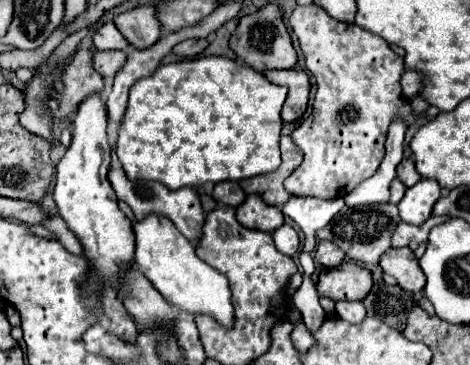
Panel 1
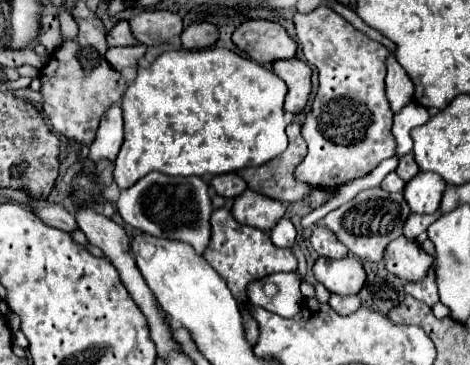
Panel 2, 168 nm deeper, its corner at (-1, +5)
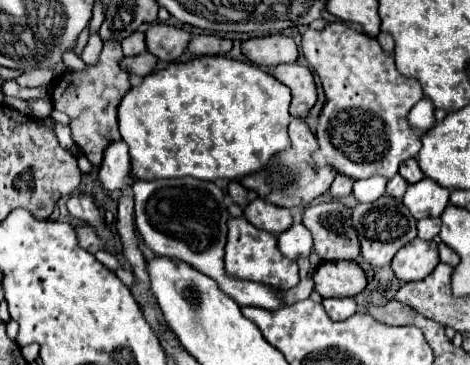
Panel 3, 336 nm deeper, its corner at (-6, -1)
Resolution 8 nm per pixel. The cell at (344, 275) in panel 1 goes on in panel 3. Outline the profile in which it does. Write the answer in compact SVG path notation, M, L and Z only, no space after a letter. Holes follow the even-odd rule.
M354 260L322 262L314 272L314 284L314 290L324 298L348 298L360 294L366 288L366 276Z

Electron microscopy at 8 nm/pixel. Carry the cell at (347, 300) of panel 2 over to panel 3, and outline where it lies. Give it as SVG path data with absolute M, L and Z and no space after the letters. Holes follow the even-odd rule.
M326 298L322 300L322 304L332 320L346 320L358 312L354 298Z

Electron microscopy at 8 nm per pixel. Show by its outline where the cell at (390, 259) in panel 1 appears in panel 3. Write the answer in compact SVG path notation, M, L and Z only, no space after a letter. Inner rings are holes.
M412 240L406 248L400 248L392 260L392 270L398 280L412 282L424 280L438 264L438 246L436 242Z

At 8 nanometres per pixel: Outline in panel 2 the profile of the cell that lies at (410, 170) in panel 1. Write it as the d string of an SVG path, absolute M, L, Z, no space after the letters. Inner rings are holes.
M405 154L405 156L401 156L401 158L399 158L399 166L397 166L395 172L397 172L405 182L409 182L409 180L419 172L419 166L417 166L413 154Z

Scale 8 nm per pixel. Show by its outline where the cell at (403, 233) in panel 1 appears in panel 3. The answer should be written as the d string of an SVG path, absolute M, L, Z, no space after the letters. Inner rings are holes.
M422 218L418 220L418 238L432 240L440 232L440 218Z

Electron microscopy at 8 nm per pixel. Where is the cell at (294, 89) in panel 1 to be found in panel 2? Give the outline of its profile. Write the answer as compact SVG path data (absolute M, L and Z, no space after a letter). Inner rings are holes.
M291 58L275 60L273 72L289 86L289 92L285 96L285 110L291 114L299 114L311 94L311 68L305 62Z

